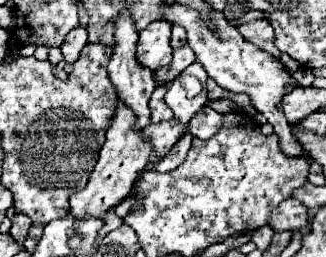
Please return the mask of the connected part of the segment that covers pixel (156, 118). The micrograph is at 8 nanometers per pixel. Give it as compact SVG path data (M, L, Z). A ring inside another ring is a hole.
M157 86L153 96L151 96L151 102L149 102L149 108L151 108L151 122L163 122L163 120L171 120L173 118L173 112L171 108L165 104L163 96L165 96L167 88L165 86Z

